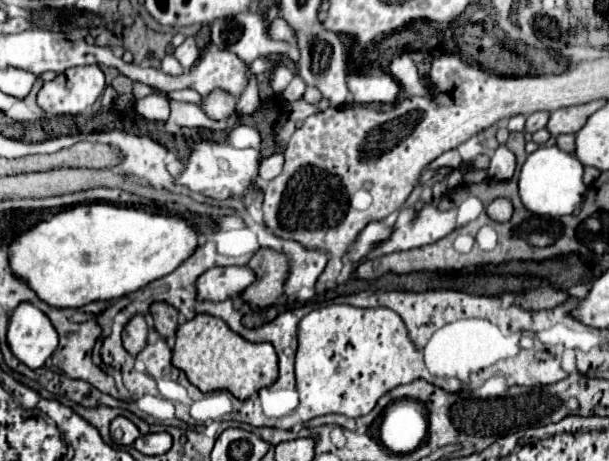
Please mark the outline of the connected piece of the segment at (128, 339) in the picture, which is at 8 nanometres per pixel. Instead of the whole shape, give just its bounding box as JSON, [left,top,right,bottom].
[123,314,149,356]

